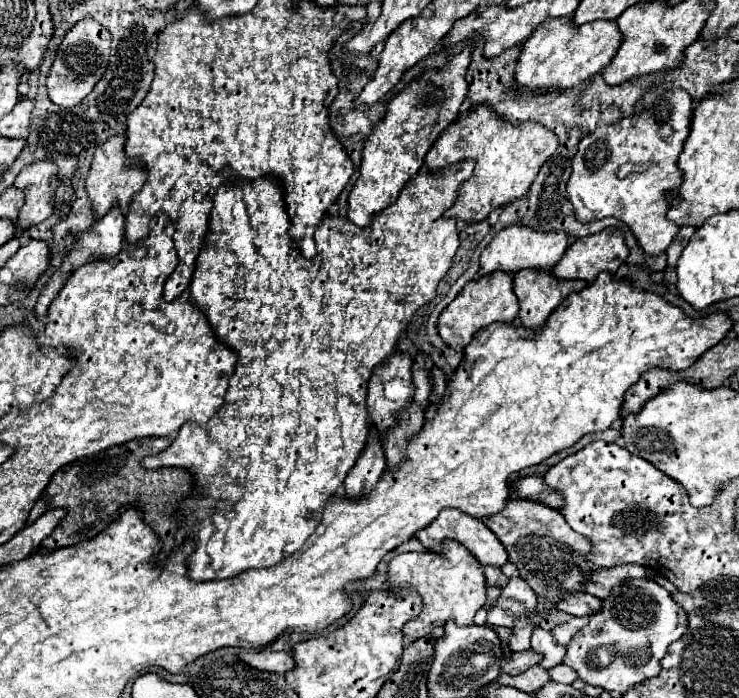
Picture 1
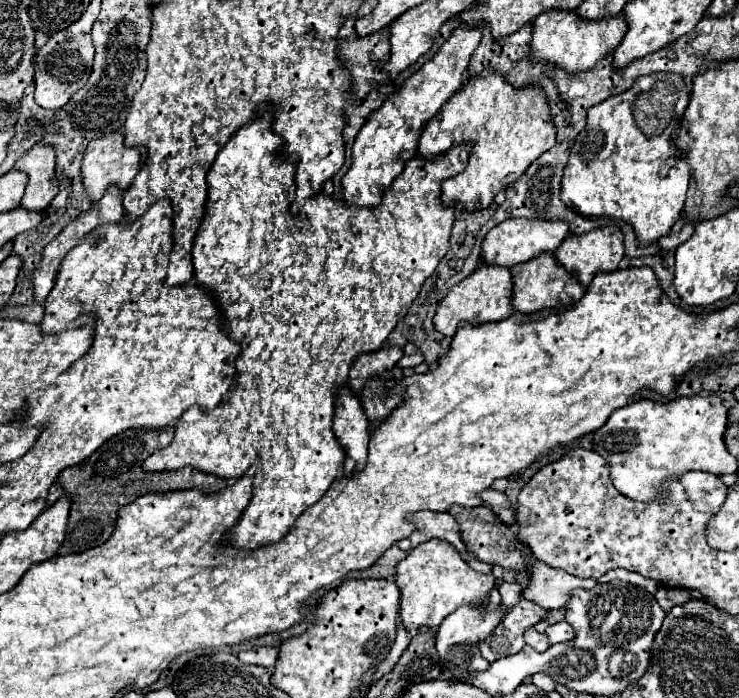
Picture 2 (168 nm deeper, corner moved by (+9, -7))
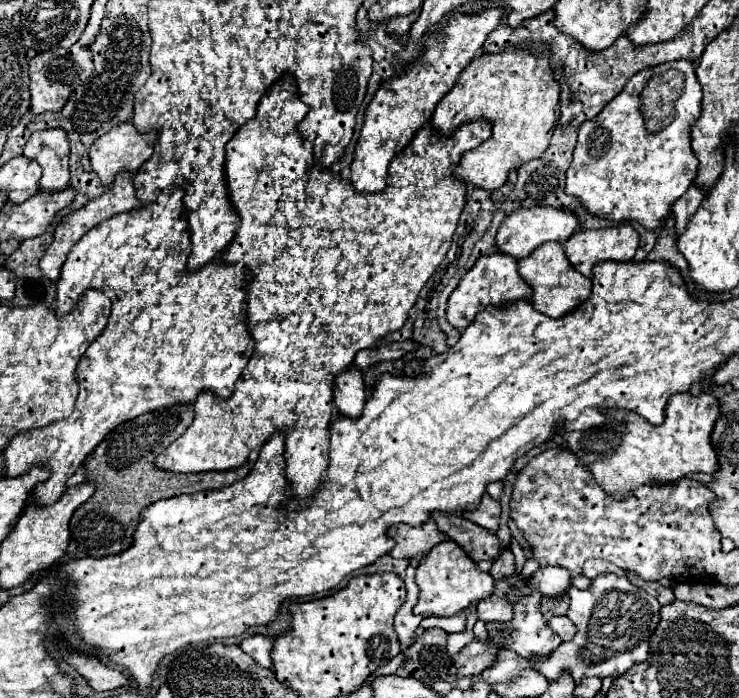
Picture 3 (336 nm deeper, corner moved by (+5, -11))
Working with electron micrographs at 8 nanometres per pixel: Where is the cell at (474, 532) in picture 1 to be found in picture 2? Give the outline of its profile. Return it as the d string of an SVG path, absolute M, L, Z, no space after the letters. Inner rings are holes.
M420 511L416 515L412 515L412 519L408 519L410 523L416 523L416 531L398 541L396 547L400 547L402 551L412 551L416 545L430 541L430 539L442 539L452 543L464 557L470 557L470 553L466 551L466 545L460 539L460 529L458 523L454 521L454 517L450 513L430 513L430 511Z

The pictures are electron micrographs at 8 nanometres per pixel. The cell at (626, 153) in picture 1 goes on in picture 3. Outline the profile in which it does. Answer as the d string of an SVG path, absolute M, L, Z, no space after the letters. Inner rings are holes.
M678 59L636 73L604 111L580 125L574 159L566 171L566 193L580 199L590 215L608 215L612 221L638 221L650 231L660 229L672 215L674 203L688 191L698 173L698 159L692 151L690 133L700 111L702 89L692 61Z

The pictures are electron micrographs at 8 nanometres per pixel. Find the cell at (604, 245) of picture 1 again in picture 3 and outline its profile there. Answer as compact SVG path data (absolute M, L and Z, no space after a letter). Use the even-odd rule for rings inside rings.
M630 225L578 229L566 241L564 251L574 269L590 279L594 265L600 261L630 261L638 249L638 239L640 235Z

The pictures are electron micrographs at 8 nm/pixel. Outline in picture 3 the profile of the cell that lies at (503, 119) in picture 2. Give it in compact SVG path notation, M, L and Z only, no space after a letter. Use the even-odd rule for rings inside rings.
M508 49L498 55L482 53L476 59L472 59L472 63L466 67L466 71L460 75L460 79L452 87L452 91L438 103L438 107L432 115L432 121L430 121L432 129L444 137L450 137L460 125L470 123L470 121L486 119L492 125L492 137L462 157L462 163L458 165L454 177L458 181L462 181L464 185L490 189L490 191L500 189L506 183L508 173L512 169L522 167L524 163L528 163L532 159L538 159L548 149L552 133L554 133L554 129L558 125L558 117L560 117L558 95L560 95L560 85L554 81L546 53L532 55L532 53Z

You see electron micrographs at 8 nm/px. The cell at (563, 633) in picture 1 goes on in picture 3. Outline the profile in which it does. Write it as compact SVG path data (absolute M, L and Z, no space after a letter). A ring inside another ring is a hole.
M552 617L548 621L548 627L562 639L562 641L570 641L574 637L574 623L568 617Z

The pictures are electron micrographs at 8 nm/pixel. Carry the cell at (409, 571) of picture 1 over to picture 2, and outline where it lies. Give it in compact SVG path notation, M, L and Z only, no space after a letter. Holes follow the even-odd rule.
M430 539L400 561L396 567L396 583L400 585L402 593L400 619L410 635L414 635L420 627L438 627L444 617L462 605L480 605L480 599L488 597L490 589L496 585L496 577L492 573L482 575L468 567L468 563L450 543Z

